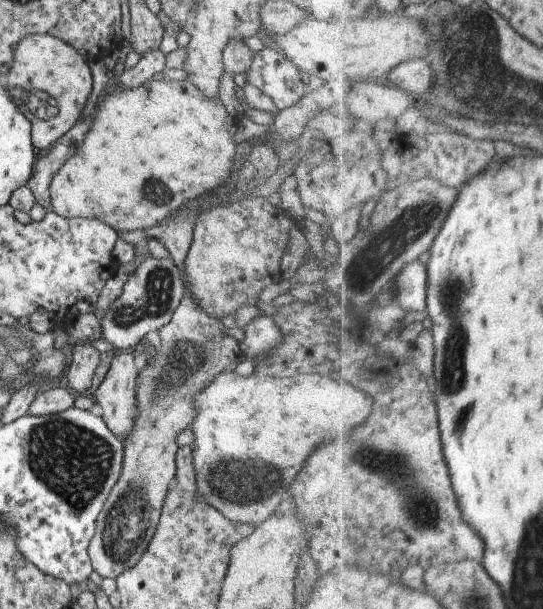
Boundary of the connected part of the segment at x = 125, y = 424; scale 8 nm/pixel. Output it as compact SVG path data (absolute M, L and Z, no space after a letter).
M124 350L115 355L105 373L103 380L97 386L95 407L107 428L119 439L123 440L132 429L132 420L136 415L135 393L137 385L137 371L133 363L131 350Z

